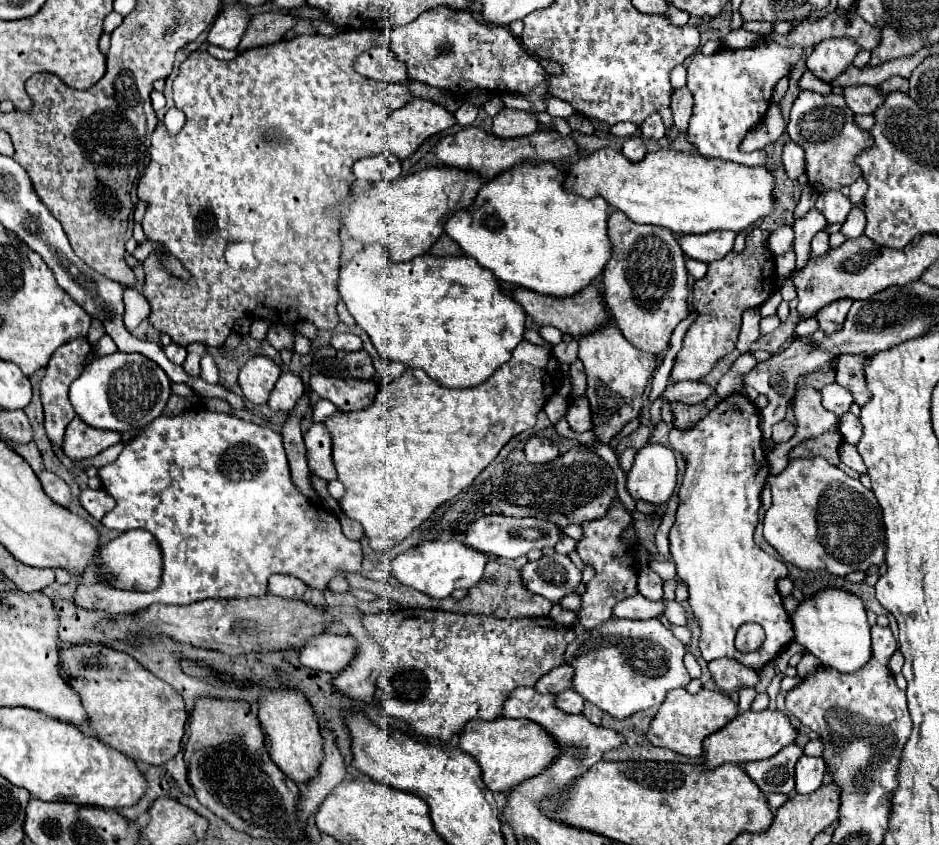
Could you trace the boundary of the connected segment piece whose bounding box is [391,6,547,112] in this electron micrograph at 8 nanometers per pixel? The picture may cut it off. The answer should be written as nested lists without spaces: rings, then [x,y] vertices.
[[[437,6],[423,12],[411,24],[393,28],[391,50],[407,64],[407,72],[413,80],[445,88],[459,96],[473,88],[489,92],[519,92],[533,104],[535,112],[545,112],[541,98],[547,94],[547,84],[541,64],[521,48],[507,28],[481,24],[473,20],[467,10]]]

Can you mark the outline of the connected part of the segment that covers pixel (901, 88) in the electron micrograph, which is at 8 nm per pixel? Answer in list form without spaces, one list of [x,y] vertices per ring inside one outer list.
[[[893,76],[893,78],[889,78],[889,80],[885,80],[881,84],[883,92],[907,92],[907,88],[909,88],[909,84],[901,76]]]

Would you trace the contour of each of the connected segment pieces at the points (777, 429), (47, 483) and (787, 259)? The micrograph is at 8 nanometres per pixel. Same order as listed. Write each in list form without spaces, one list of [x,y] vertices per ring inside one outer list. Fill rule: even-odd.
[[[783,420],[783,422],[779,422],[779,424],[773,426],[773,440],[775,440],[777,444],[779,444],[779,442],[787,442],[787,440],[793,438],[795,430],[797,430],[797,428],[795,428],[789,420]]]
[[[43,470],[41,476],[39,476],[39,480],[41,480],[41,486],[43,486],[45,494],[47,494],[55,504],[59,504],[59,506],[67,506],[67,504],[69,504],[69,500],[71,500],[69,486],[67,486],[59,476]]]
[[[787,252],[783,256],[777,256],[775,262],[777,262],[777,274],[789,276],[795,270],[795,254],[793,252]]]

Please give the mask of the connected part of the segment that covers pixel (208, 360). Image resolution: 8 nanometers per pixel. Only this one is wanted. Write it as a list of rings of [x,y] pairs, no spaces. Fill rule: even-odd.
[[[206,354],[201,359],[200,365],[201,365],[200,377],[210,384],[217,384],[219,380],[219,374],[217,367],[214,366],[216,364],[213,358],[209,354]]]

